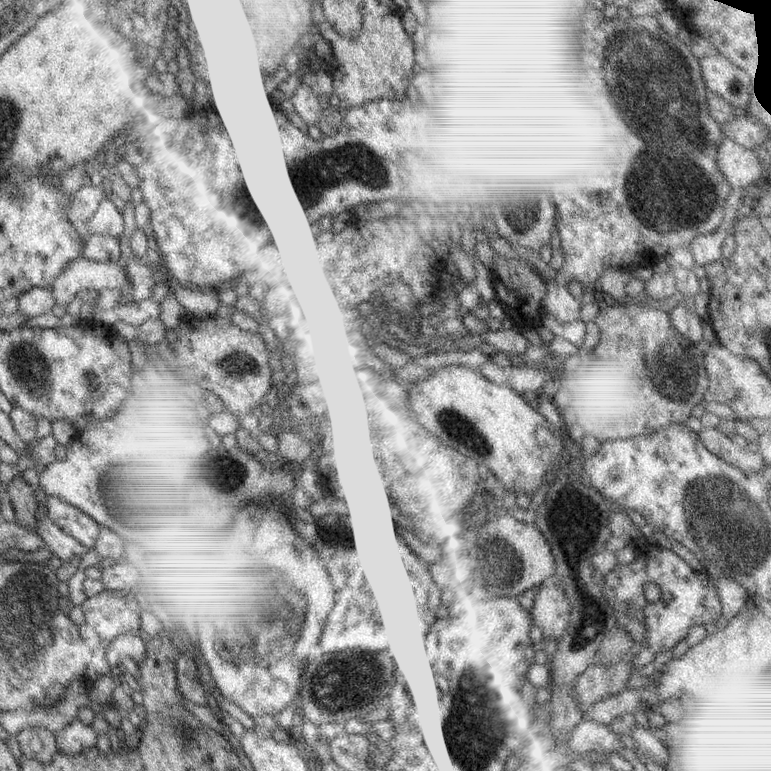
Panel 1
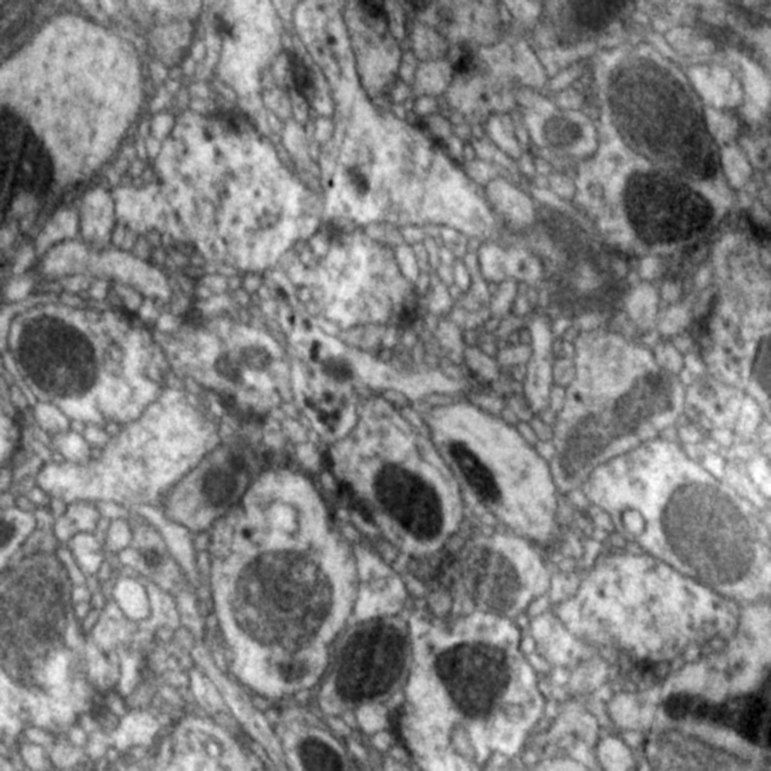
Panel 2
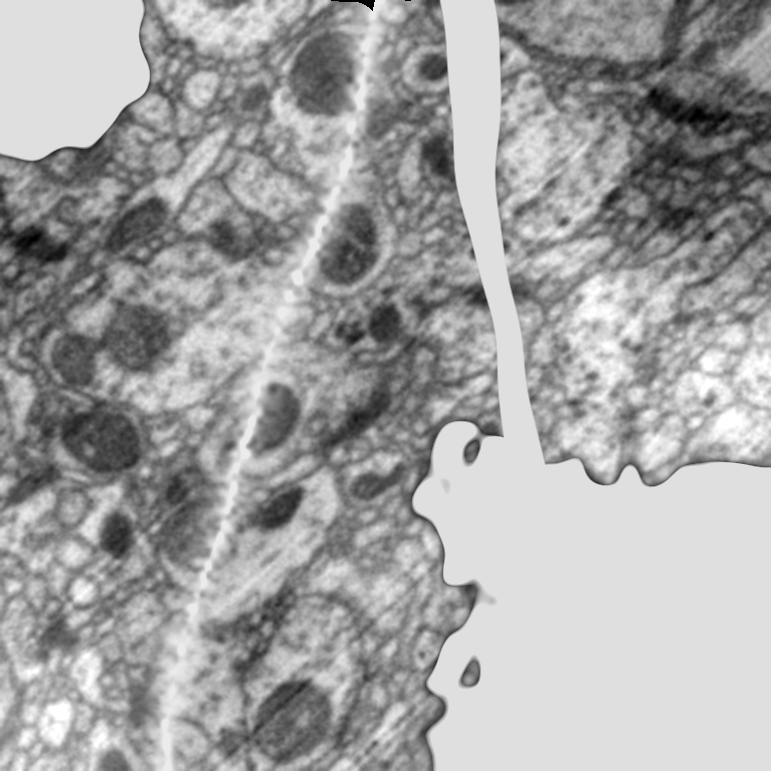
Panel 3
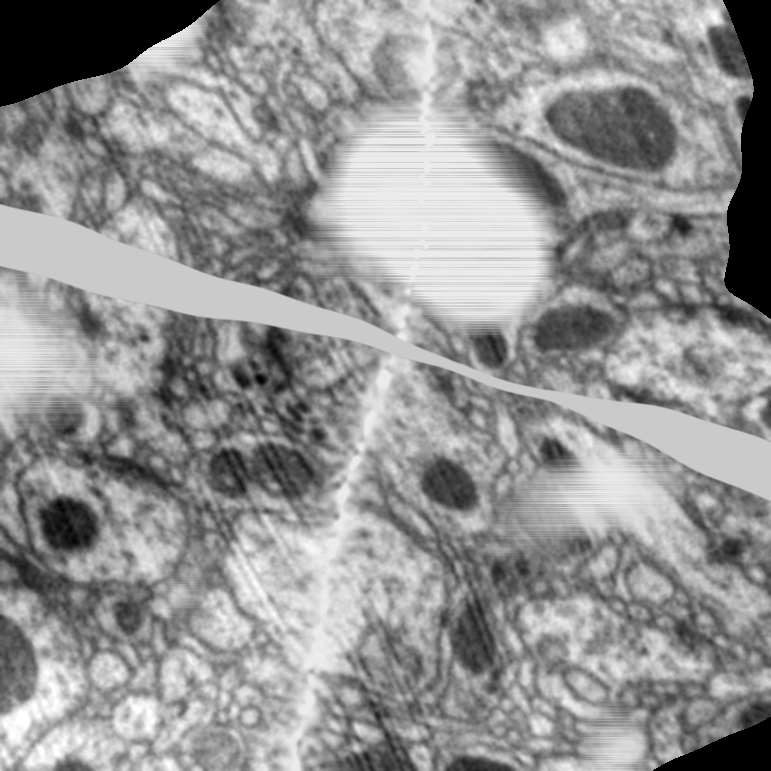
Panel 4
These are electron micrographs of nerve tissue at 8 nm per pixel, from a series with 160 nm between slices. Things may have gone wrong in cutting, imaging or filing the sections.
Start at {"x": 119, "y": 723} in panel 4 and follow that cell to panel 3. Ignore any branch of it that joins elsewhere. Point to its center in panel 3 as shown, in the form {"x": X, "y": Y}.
{"x": 151, "y": 106}

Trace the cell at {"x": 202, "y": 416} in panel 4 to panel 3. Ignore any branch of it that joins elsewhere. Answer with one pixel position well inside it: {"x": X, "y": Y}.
{"x": 407, "y": 168}

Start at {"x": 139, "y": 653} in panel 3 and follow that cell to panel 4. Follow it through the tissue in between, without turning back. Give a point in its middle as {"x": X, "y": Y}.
{"x": 646, "y": 585}

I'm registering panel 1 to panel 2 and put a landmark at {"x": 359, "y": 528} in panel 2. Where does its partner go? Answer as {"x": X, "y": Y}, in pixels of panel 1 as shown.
{"x": 343, "y": 541}

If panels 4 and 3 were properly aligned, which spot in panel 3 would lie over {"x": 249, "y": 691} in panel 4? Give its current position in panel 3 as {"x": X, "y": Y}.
{"x": 116, "y": 209}

